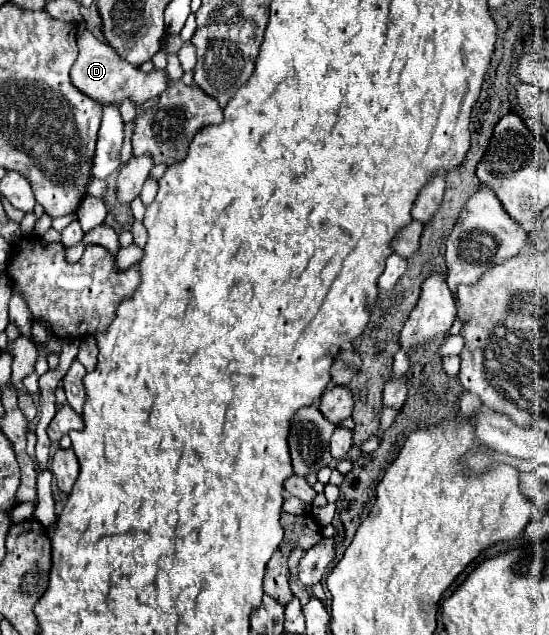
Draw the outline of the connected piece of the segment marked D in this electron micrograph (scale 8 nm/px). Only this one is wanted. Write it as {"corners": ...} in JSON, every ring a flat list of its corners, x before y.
{"corners":[[85,31,77,39,77,43,79,43,79,57,71,67,71,83,93,101,101,105,121,105,125,99,131,99,139,107,141,103,159,97,167,89,167,81,169,81,167,71,155,69,151,73,143,73,141,69,119,59,119,55,109,45,93,37,89,31]]}

